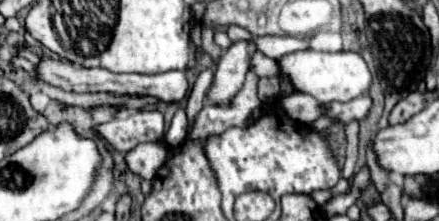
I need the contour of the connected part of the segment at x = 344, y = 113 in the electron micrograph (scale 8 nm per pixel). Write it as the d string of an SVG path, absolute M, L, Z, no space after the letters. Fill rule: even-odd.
M363 95L363 97L357 97L357 99L351 99L347 103L329 103L329 111L327 115L333 117L335 121L343 121L343 123L349 123L349 121L361 121L367 117L367 113L371 111L371 97Z

